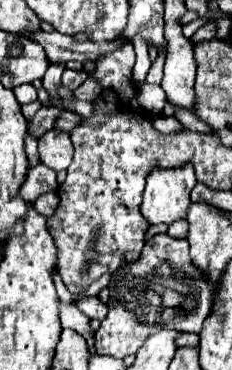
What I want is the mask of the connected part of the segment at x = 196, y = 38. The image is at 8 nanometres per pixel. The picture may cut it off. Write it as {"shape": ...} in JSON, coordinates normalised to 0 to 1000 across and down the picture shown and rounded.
{"shape":[[[897,59],[871,76],[853,76],[819,108],[828,114],[879,114],[879,108],[914,108],[922,97],[931,97],[931,65],[922,59]]]}

